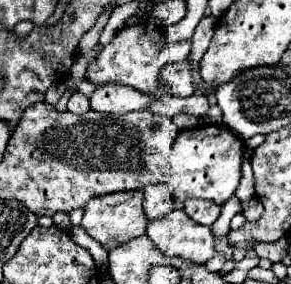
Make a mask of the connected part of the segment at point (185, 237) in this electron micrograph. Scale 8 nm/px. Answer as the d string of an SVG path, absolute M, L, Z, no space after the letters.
M172 209L168 215L164 215L164 219L150 221L146 235L168 257L206 263L214 255L212 229L198 225L182 209Z

